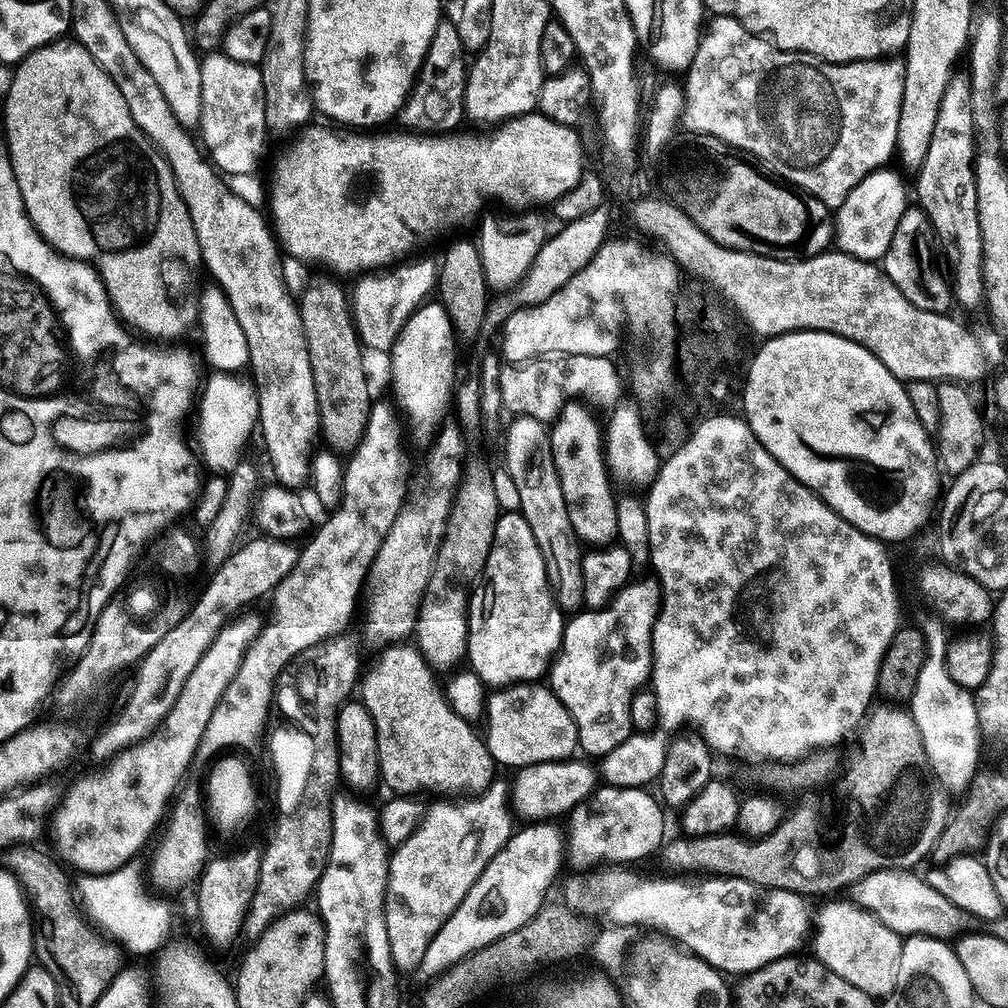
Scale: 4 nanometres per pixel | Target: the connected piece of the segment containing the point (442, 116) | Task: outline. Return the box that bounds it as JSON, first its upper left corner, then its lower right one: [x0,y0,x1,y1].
[398,18,469,134]

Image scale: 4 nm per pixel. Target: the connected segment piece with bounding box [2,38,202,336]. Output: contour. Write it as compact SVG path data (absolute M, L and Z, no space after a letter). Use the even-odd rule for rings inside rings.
M61 38L44 44L15 65L8 81L8 90L3 93L2 100L4 140L8 143L6 155L12 163L14 178L18 182L26 214L40 237L64 256L73 256L76 260L91 263L99 272L100 280L108 291L108 297L117 315L127 325L134 324L150 336L180 336L191 324L193 327L198 320L198 293L202 287L202 261L198 238L194 234L194 222L190 222L190 210L186 210L186 202L182 202L182 194L174 182L174 174L170 170L167 158L152 145L152 139L140 129L138 122L134 122L130 109L126 106L126 98L122 98L122 90L114 86L114 78L110 78L110 74L106 74L106 70L102 70L102 66L94 62L94 57L90 55L90 50L86 50L86 46L79 44L75 38Z

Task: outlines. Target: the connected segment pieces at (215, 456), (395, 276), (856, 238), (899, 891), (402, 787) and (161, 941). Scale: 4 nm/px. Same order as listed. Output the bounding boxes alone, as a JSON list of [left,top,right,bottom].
[[198,371,260,476],[350,260,437,353],[834,170,910,262],[856,868,982,941],[359,642,498,798],[78,862,172,956]]

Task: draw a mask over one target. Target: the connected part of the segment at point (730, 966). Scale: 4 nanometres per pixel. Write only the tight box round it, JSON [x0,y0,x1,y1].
[656,876,813,974]

